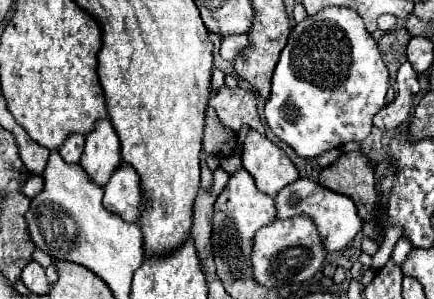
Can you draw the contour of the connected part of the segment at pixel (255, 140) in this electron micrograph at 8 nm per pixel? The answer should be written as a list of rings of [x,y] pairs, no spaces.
[[[257,131],[247,133],[241,159],[243,167],[255,179],[257,189],[267,195],[275,197],[281,187],[299,179],[299,171],[285,151]]]

